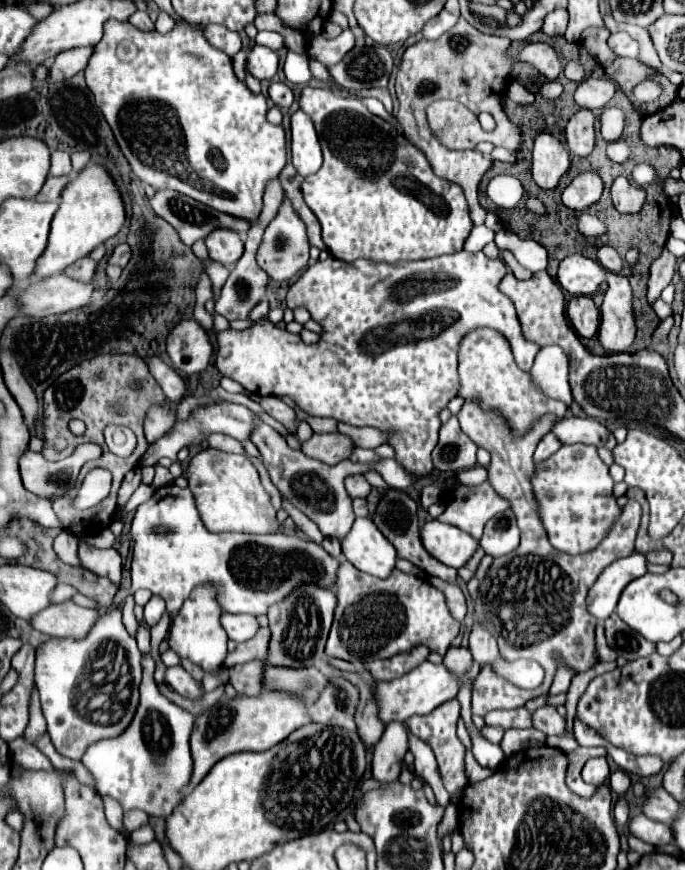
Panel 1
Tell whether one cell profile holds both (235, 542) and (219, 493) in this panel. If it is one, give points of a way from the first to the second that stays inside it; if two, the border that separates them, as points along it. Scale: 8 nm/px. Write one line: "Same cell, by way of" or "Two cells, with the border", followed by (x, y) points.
Two cells, with the border (189, 486), (193, 492), (201, 521), (207, 528), (207, 531), (211, 533), (223, 534), (233, 532), (251, 535), (270, 535), (284, 530)

